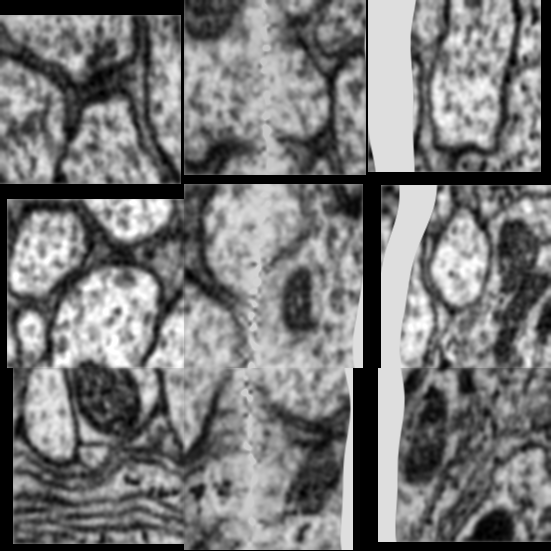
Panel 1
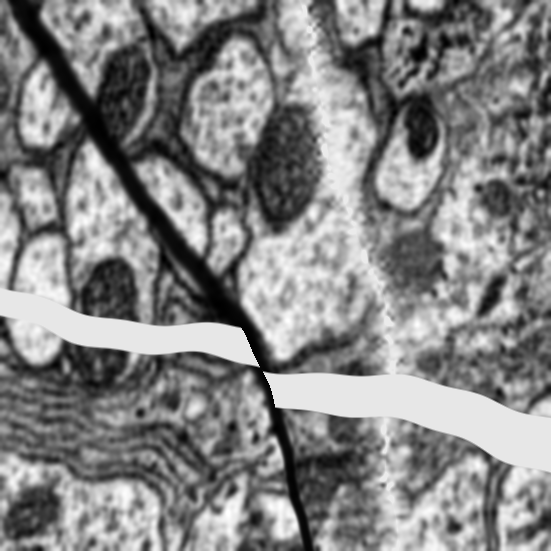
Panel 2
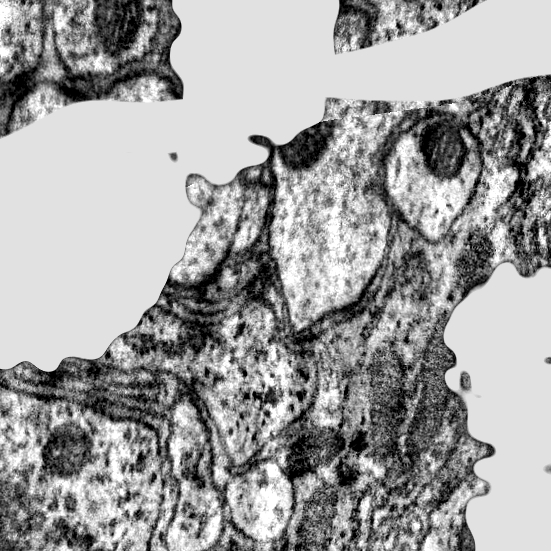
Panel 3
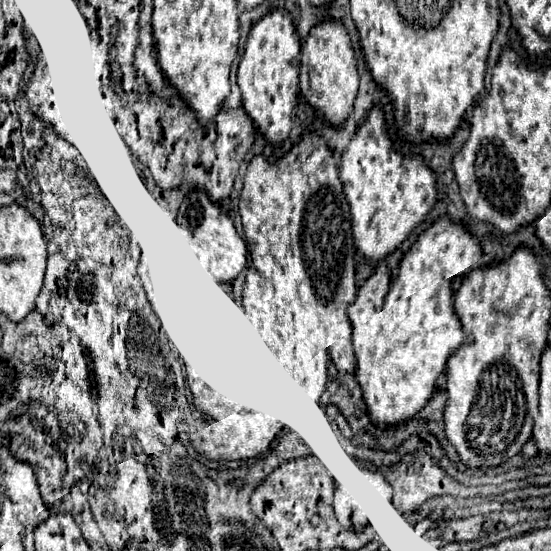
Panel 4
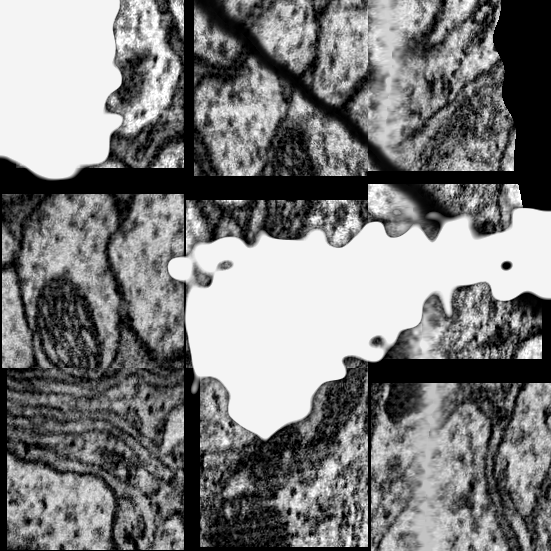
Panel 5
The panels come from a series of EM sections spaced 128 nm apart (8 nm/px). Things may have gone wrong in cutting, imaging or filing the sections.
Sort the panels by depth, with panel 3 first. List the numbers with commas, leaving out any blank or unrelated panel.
3, 2, 4, 5, 1

